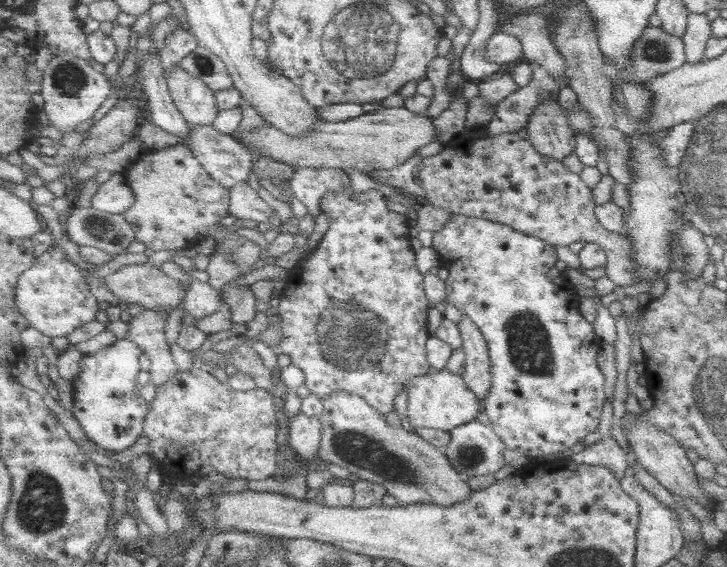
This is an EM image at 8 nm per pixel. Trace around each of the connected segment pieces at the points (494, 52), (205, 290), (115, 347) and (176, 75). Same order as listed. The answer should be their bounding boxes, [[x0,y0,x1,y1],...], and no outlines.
[[486,30,523,68],[184,281,223,319],[72,338,150,452],[166,65,221,125]]

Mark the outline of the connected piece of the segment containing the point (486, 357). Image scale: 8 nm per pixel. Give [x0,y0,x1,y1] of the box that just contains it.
[458,315,493,401]

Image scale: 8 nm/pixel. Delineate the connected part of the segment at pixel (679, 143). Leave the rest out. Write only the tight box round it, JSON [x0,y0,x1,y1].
[657,122,694,169]

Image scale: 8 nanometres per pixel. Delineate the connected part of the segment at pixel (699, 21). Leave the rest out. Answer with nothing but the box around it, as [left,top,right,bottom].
[682,12,710,64]

